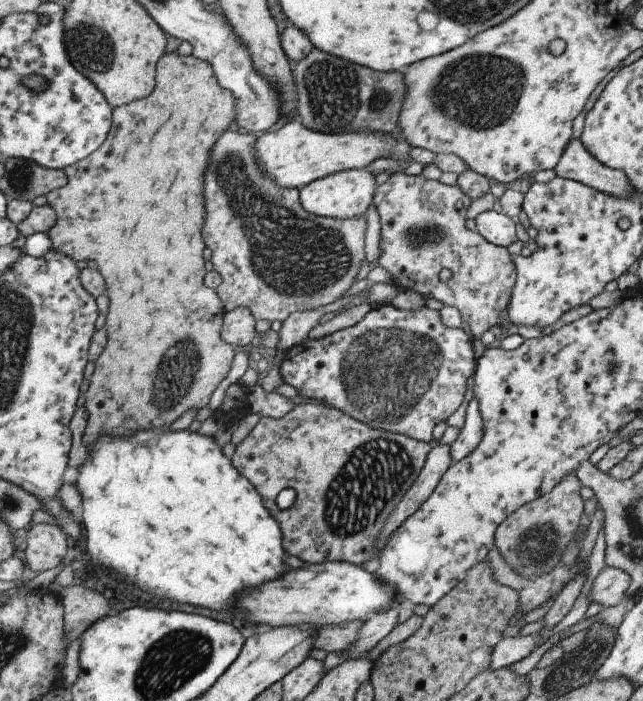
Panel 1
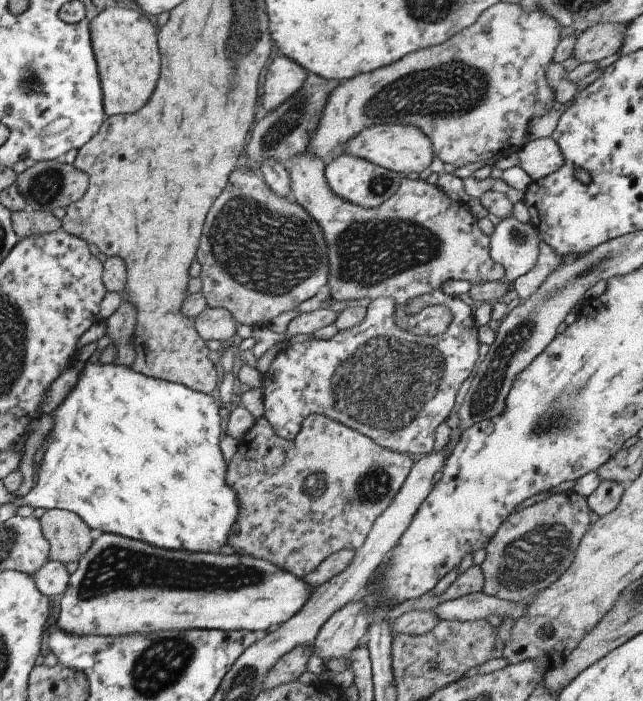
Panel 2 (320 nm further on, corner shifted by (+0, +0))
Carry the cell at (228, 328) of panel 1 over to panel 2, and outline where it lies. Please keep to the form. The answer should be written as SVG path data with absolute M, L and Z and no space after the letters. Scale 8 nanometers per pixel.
M206 307L193 320L195 332L204 341L215 339L225 345L235 340L235 322L229 312L221 307Z

